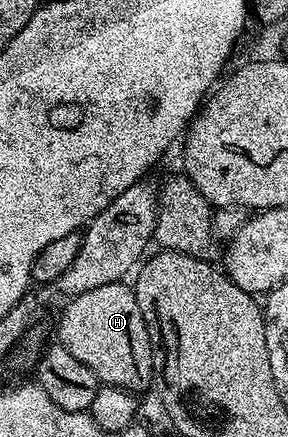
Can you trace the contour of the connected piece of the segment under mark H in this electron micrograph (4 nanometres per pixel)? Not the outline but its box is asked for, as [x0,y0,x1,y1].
[58,283,157,394]

